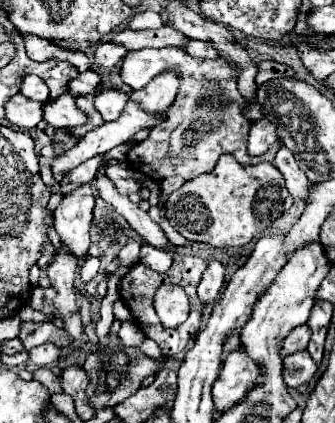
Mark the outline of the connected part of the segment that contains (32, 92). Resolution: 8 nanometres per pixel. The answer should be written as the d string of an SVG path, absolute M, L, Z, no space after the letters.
M26 74L20 80L20 94L24 94L26 98L34 98L38 102L46 102L50 92L48 92L48 86L42 82L42 78L34 74Z

